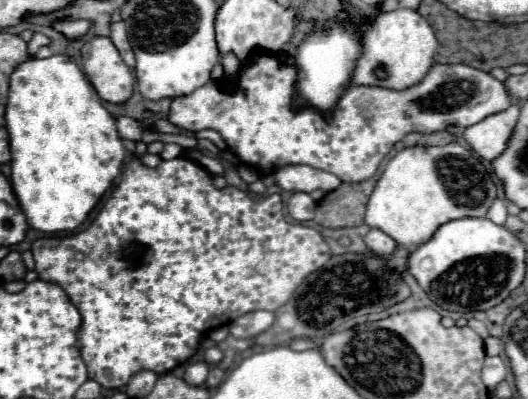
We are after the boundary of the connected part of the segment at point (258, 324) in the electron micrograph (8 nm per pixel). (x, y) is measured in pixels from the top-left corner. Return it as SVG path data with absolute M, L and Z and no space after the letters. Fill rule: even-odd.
M252 311L248 315L242 315L240 319L232 321L228 325L230 333L234 337L256 337L258 333L266 331L270 325L274 323L274 313L268 313L268 311Z

